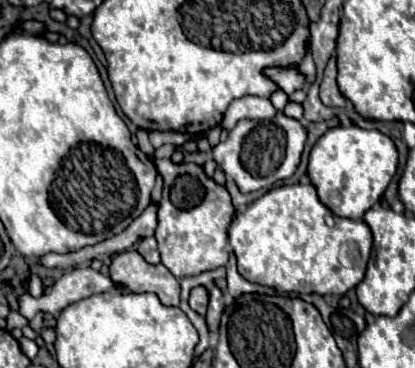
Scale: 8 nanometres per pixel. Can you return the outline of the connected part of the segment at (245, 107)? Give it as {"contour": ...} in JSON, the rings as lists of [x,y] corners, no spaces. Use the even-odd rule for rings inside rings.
{"contour":[[[244,96],[240,100],[234,100],[222,120],[222,128],[234,128],[238,120],[268,120],[276,114],[276,108],[268,98],[260,96]]]}

